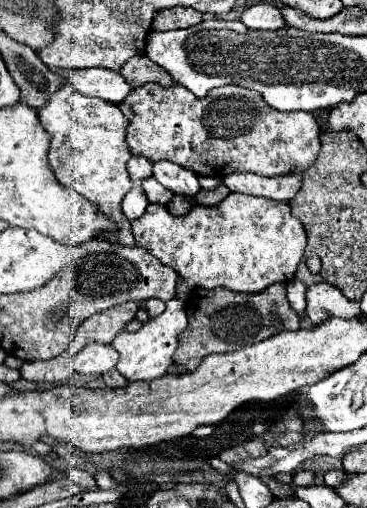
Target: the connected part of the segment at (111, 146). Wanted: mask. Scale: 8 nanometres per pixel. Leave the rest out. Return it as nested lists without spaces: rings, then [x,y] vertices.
[[[63,77],[61,89],[51,95],[49,103],[39,111],[39,121],[47,133],[51,133],[49,147],[49,165],[55,177],[69,189],[81,193],[89,201],[97,203],[101,211],[119,225],[119,233],[109,235],[109,241],[121,245],[133,245],[131,225],[121,211],[121,199],[133,187],[127,175],[127,161],[133,157],[125,143],[125,131],[129,121],[119,111],[117,105],[97,99],[85,97],[73,89],[67,77]]]

